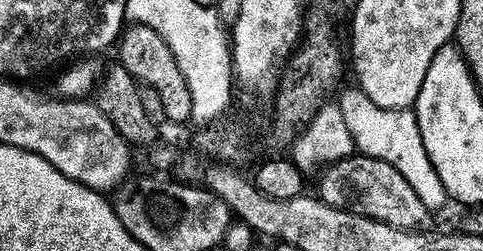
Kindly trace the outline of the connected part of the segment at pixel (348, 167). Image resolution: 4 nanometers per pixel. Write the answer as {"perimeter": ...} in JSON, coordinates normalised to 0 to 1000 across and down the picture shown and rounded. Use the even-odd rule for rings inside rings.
{"perimeter":[[[731,614],[694,637],[665,685],[671,689],[663,701],[658,781],[683,821],[803,888],[843,924],[874,924],[896,904],[896,849],[878,817],[874,789],[857,773],[857,741],[849,741],[849,725],[841,725],[841,709],[832,709],[832,693],[824,693],[807,645],[772,622]]]}

